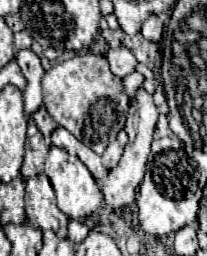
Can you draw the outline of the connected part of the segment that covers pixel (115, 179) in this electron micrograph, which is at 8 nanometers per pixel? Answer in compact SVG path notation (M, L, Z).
M140 89L136 99L130 103L130 111L128 111L128 119L126 119L128 143L124 147L124 153L122 153L118 165L114 169L110 169L110 173L102 181L102 195L104 195L106 211L118 211L134 201L136 189L138 189L138 185L144 177L144 171L146 171L146 157L150 153L150 143L152 143L156 121L158 121L158 109L152 101L152 95L148 95L144 89Z

